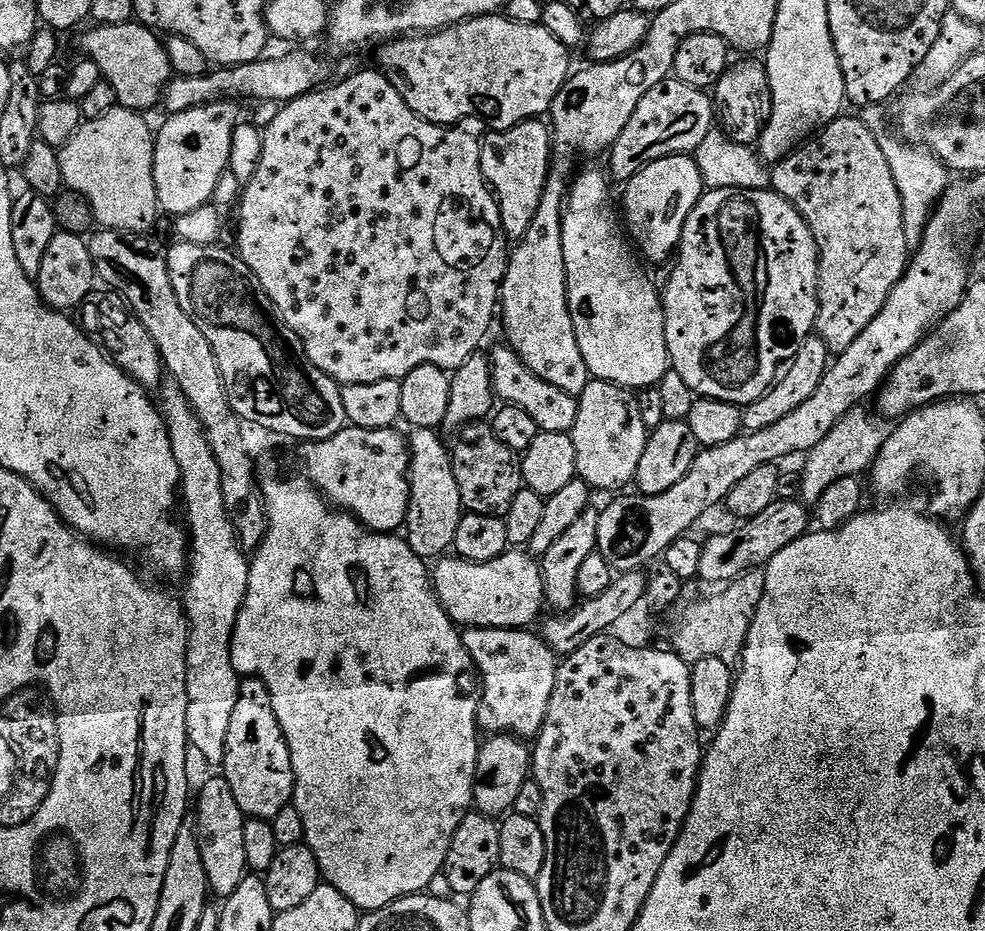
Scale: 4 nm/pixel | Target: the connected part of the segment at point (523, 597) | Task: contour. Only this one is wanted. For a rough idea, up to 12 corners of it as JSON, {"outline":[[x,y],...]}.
{"outline":[[537,557],[441,559],[440,605],[464,628],[524,630],[545,611]]}

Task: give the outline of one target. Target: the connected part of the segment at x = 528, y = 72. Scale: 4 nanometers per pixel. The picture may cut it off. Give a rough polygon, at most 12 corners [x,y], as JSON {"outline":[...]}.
{"outline":[[476,16],[381,43],[426,122],[551,113],[574,68],[543,23]]}

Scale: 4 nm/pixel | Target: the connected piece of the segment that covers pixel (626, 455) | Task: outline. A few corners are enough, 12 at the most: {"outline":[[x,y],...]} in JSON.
{"outline":[[593,379],[571,438],[589,488],[631,485],[650,429],[629,389]]}

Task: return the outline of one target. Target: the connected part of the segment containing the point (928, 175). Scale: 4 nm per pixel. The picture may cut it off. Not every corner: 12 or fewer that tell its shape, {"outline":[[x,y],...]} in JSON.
{"outline":[[880,136],[902,198],[909,249],[950,183],[950,170],[920,146]]}

